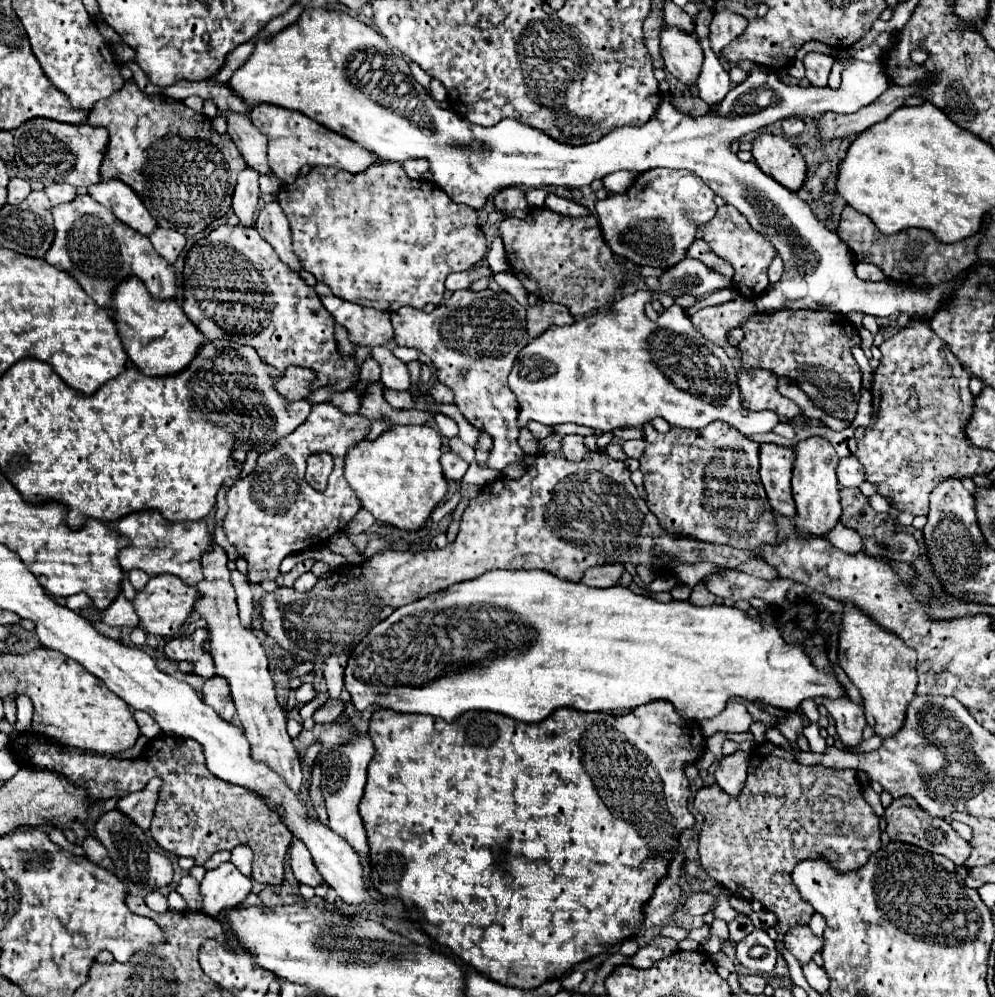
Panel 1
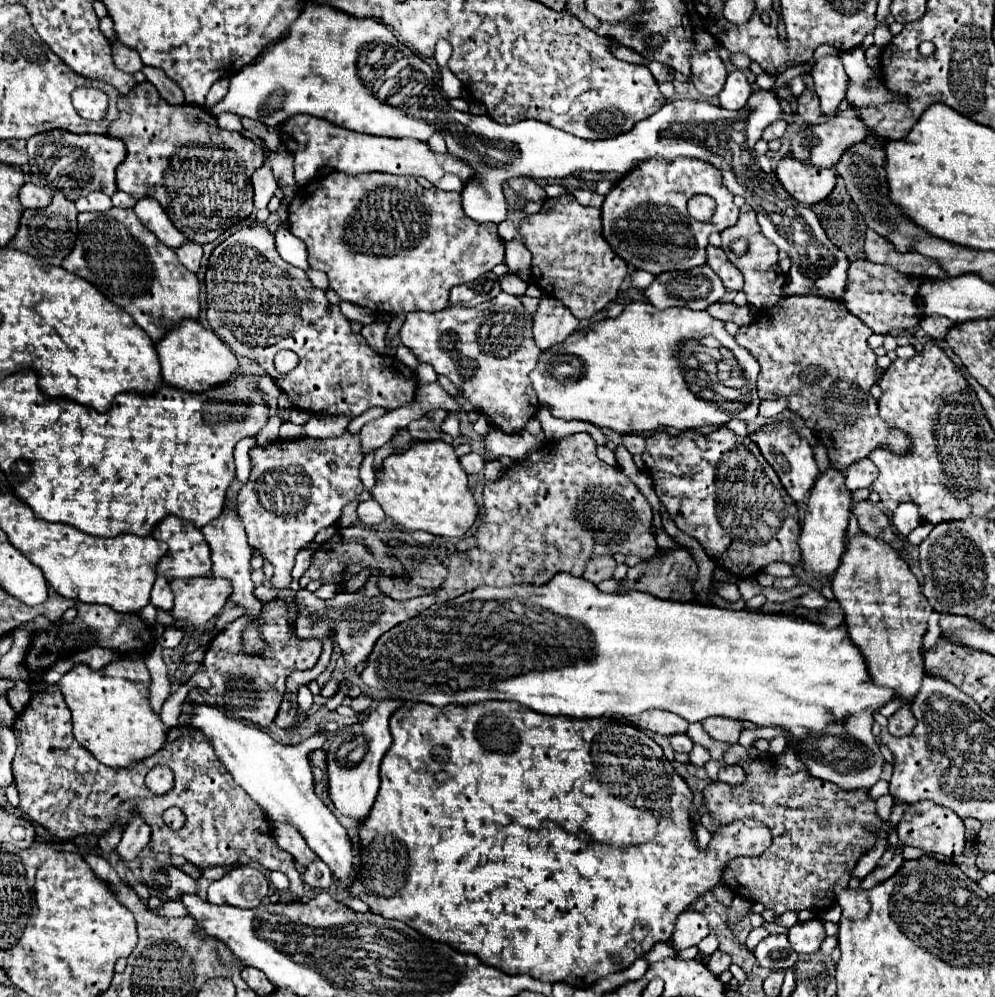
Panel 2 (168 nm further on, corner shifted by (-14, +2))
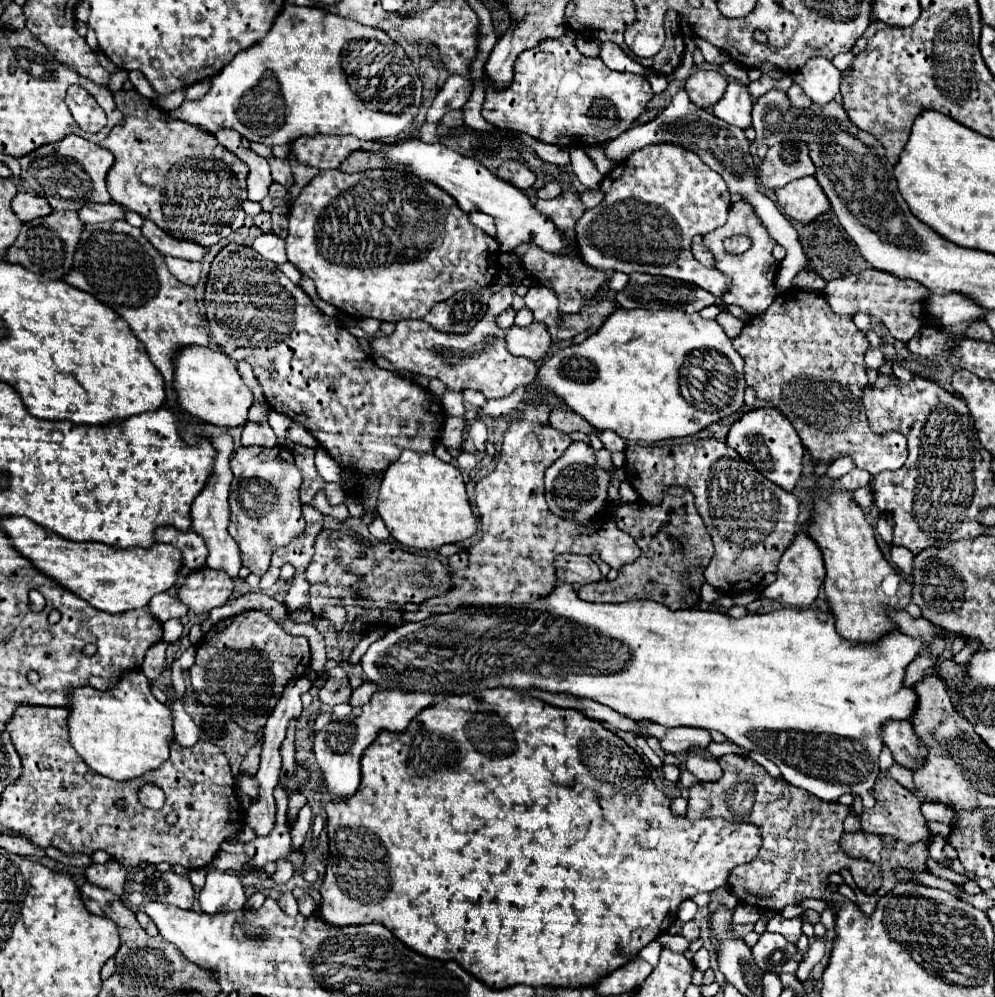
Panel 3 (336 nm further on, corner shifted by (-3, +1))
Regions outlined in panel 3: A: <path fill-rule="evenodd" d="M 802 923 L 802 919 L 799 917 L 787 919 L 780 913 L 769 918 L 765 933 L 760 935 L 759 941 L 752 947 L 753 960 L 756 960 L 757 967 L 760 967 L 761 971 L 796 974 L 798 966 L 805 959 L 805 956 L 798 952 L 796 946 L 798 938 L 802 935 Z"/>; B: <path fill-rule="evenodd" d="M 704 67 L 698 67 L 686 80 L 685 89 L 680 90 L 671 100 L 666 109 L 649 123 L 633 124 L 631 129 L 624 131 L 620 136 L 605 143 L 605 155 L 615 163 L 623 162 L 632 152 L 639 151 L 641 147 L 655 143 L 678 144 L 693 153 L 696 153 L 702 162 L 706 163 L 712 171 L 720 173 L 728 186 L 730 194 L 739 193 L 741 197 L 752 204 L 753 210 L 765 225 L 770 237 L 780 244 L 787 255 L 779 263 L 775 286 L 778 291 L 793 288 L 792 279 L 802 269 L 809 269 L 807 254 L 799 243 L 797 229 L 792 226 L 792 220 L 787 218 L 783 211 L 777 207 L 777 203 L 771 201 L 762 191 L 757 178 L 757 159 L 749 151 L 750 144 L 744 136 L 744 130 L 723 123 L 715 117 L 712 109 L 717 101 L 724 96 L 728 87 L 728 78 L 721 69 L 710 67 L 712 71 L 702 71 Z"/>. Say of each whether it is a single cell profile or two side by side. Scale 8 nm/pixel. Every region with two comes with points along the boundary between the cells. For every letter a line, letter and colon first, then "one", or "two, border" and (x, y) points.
A: two, border (766, 931), (777, 932), (795, 944)
B: two, border (685, 89), (687, 97), (694, 104), (711, 111)

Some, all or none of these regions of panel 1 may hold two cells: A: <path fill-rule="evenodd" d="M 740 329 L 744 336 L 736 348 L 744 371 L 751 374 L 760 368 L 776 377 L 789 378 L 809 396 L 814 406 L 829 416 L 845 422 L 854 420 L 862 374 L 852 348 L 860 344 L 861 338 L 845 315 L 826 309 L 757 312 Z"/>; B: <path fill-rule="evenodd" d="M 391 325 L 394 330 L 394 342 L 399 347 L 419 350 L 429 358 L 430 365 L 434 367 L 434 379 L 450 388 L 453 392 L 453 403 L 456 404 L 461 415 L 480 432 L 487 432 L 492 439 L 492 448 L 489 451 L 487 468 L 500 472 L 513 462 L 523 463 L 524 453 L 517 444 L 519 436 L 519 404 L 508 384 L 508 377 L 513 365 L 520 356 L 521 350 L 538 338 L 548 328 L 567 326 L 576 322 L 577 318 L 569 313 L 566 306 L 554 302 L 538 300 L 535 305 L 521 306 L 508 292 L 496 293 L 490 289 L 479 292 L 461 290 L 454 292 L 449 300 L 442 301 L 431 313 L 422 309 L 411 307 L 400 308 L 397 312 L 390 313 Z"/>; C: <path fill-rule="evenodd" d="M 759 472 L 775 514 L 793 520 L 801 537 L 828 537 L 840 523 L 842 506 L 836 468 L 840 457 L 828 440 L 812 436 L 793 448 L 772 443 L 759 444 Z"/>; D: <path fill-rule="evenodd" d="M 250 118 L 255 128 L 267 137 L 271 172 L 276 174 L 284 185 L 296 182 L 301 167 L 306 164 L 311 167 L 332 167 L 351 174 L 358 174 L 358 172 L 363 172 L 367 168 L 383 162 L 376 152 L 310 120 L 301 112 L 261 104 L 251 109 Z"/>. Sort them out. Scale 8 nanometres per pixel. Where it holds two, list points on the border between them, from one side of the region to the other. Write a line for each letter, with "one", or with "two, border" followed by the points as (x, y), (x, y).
A: one
B: two, border (526, 307), (525, 327), (531, 339)
C: two, border (794, 447), (795, 458), (791, 476), (791, 493), (795, 504), (793, 519)
D: one

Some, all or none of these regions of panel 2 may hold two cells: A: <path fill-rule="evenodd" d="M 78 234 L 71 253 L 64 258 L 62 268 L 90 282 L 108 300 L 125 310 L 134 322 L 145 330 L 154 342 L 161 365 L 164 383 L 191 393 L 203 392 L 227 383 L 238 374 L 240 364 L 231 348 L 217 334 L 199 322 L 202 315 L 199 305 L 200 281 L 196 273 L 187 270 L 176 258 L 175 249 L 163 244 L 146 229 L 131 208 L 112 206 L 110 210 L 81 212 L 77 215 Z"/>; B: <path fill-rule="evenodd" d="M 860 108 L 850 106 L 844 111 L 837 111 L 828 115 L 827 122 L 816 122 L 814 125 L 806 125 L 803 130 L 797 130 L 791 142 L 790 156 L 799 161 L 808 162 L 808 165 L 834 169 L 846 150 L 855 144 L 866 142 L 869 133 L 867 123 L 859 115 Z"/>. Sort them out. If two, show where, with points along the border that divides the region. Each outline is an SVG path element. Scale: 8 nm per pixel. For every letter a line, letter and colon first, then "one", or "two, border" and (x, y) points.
A: two, border (197, 319), (182, 317), (154, 343)
B: one

